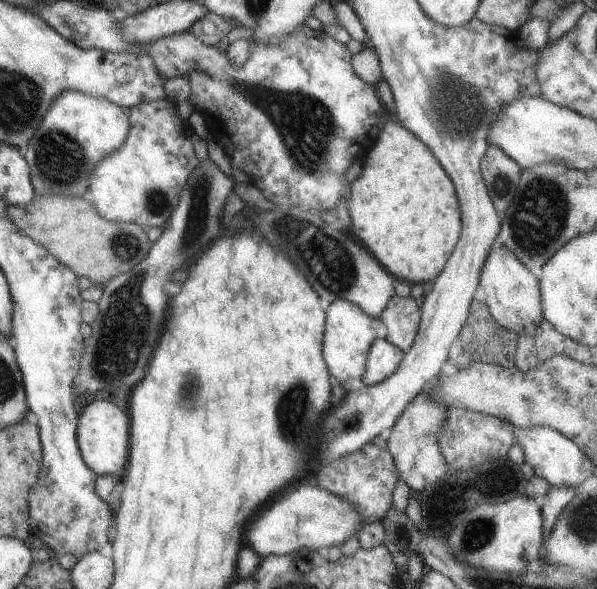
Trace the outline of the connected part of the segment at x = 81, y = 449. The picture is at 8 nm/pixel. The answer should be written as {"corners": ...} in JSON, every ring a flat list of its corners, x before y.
{"corners":[[104,399,91,400,78,408,75,441,82,462,96,475,113,474,118,477,120,464,127,458,129,418,126,412]]}

